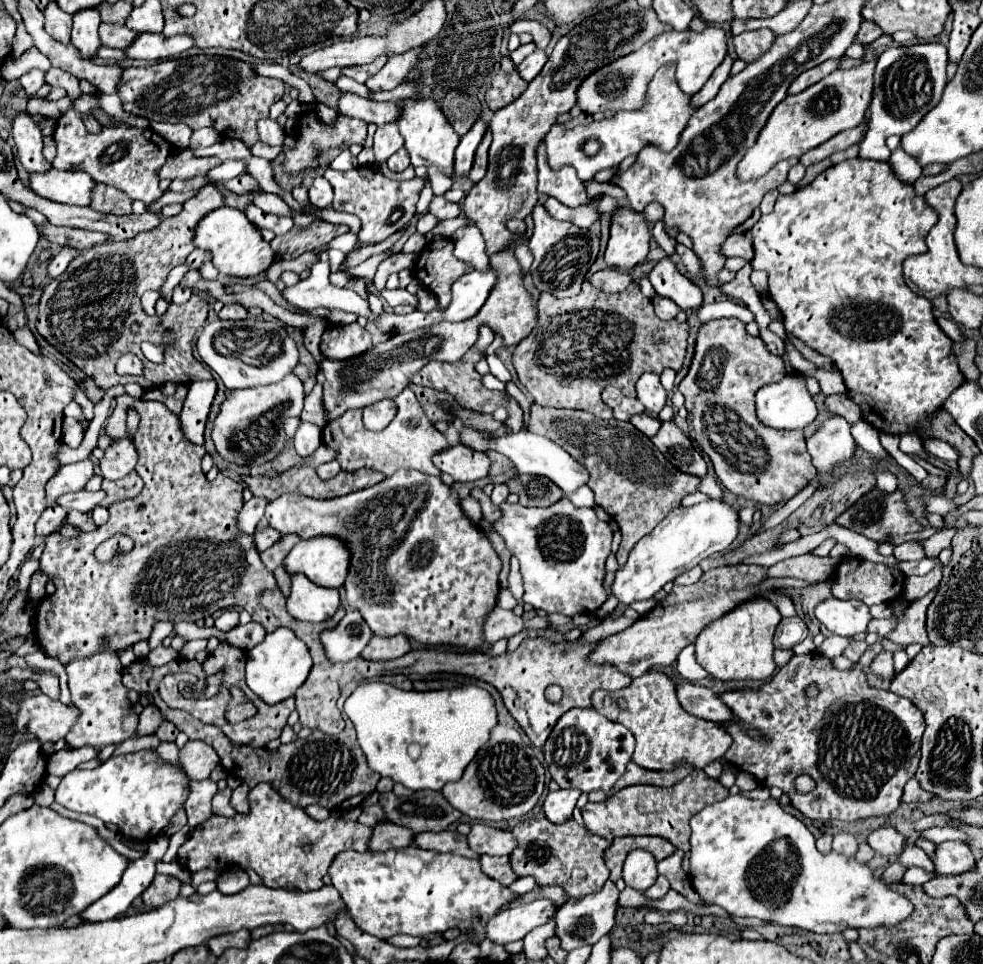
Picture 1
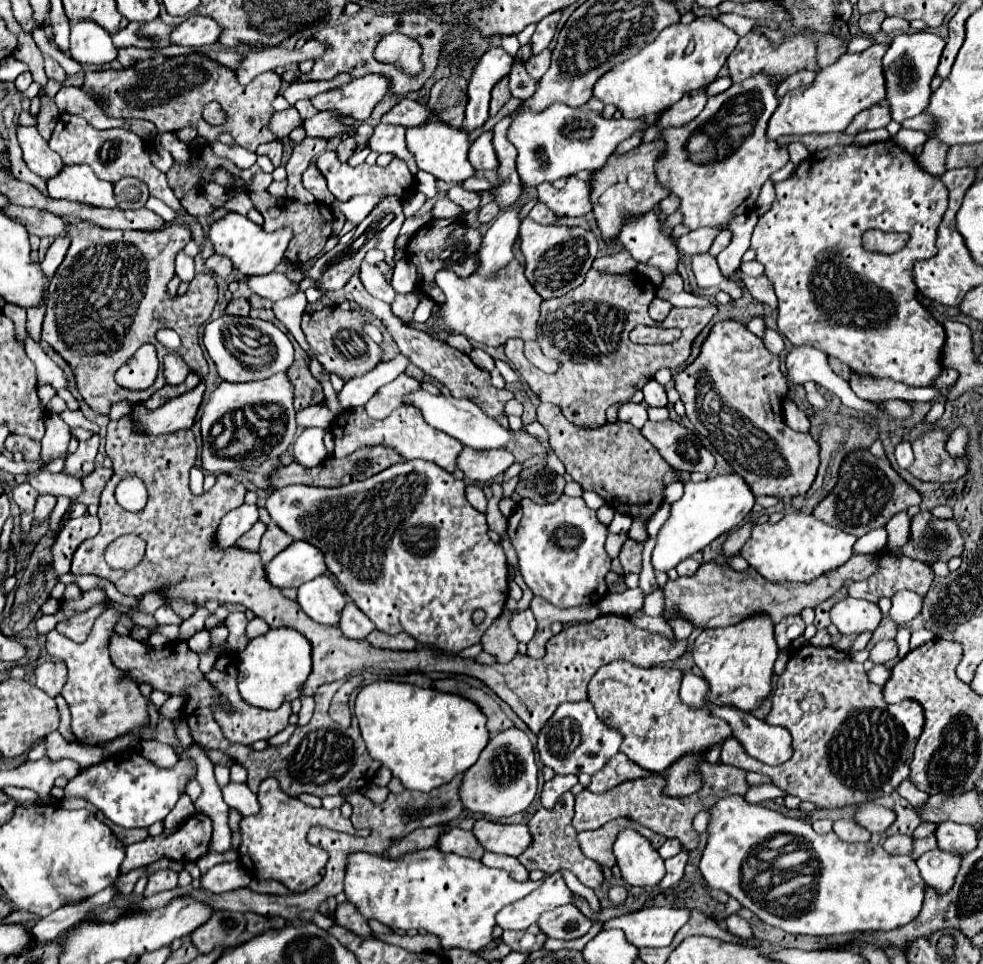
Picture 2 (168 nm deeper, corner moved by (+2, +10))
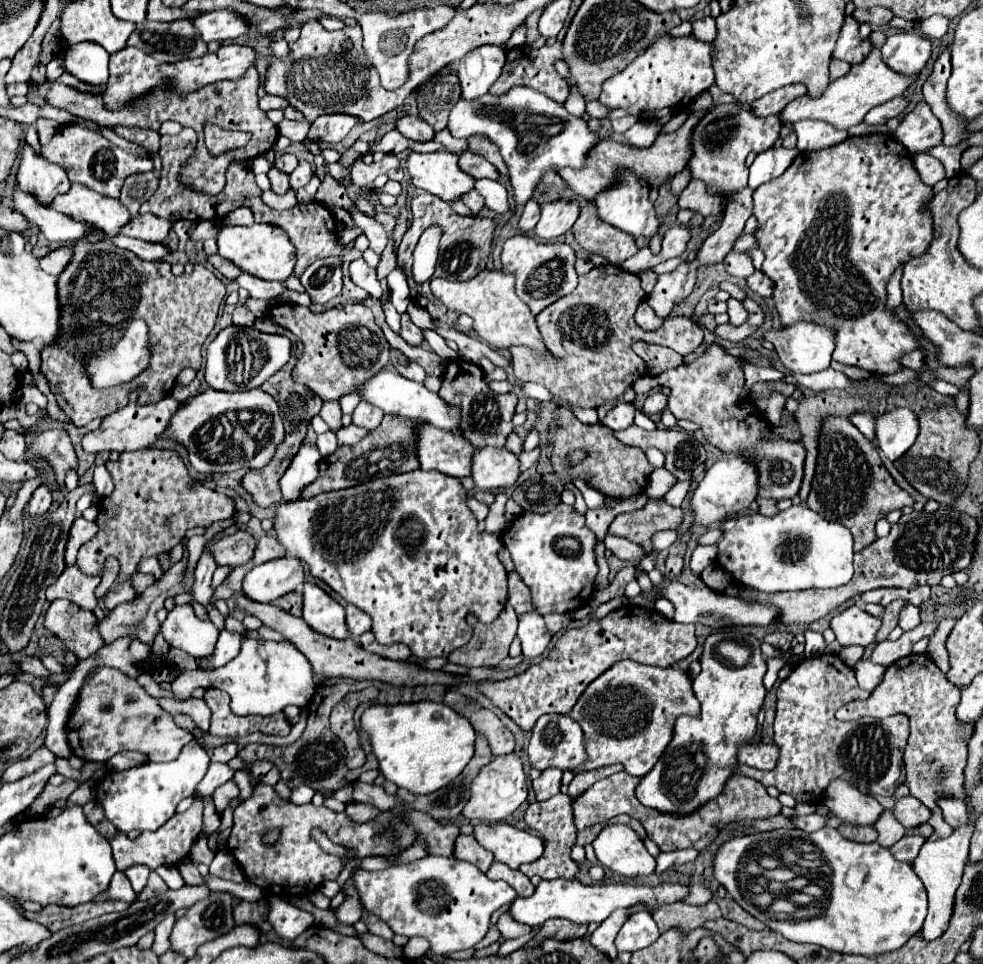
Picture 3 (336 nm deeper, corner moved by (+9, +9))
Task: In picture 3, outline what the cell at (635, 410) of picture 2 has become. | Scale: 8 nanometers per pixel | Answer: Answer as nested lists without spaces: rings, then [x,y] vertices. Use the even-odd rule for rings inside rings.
[[[618,403],[616,407],[612,407],[606,415],[606,419],[602,421],[606,427],[614,429],[614,431],[620,431],[620,429],[628,429],[632,423],[634,423],[634,405],[632,403]]]

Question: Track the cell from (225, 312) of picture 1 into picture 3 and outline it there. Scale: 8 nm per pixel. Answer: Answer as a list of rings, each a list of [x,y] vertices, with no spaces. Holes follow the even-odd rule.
[[[236,305],[236,309],[234,309],[234,313],[232,313],[232,321],[234,321],[234,325],[242,325],[242,327],[252,327],[252,323],[254,323],[254,315],[244,307],[244,305]]]

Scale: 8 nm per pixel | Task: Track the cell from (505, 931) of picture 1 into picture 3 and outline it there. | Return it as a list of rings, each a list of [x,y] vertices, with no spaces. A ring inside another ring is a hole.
[[[552,879],[552,881],[540,881],[540,885],[536,887],[536,891],[530,897],[518,897],[508,913],[514,921],[518,923],[526,923],[532,927],[542,925],[546,919],[552,917],[564,917],[572,923],[602,923],[614,909],[620,907],[630,907],[634,903],[648,903],[648,905],[668,905],[668,903],[676,903],[680,901],[684,895],[688,893],[686,885],[670,885],[670,883],[660,883],[658,887],[646,887],[646,885],[604,885],[604,883],[596,883],[596,885],[582,885],[580,881],[568,881],[568,879]]]

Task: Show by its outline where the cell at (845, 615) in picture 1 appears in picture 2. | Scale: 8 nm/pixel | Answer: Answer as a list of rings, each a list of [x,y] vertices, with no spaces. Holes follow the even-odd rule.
[[[845,598],[831,608],[831,622],[839,628],[841,634],[863,634],[875,632],[883,614],[877,604],[857,598]]]

